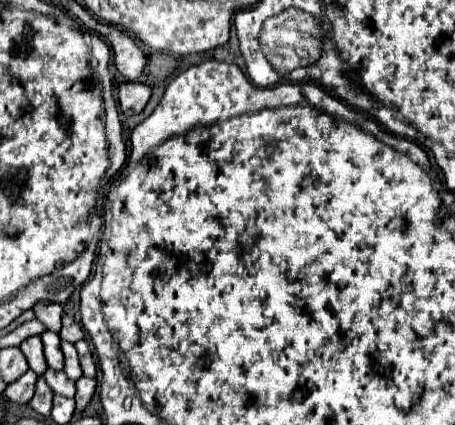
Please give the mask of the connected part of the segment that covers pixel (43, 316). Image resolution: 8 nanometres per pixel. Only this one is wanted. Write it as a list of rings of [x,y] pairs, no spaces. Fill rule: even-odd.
[[[37,303],[33,307],[37,319],[45,323],[45,327],[53,333],[61,331],[61,319],[63,319],[63,307],[59,303]]]

